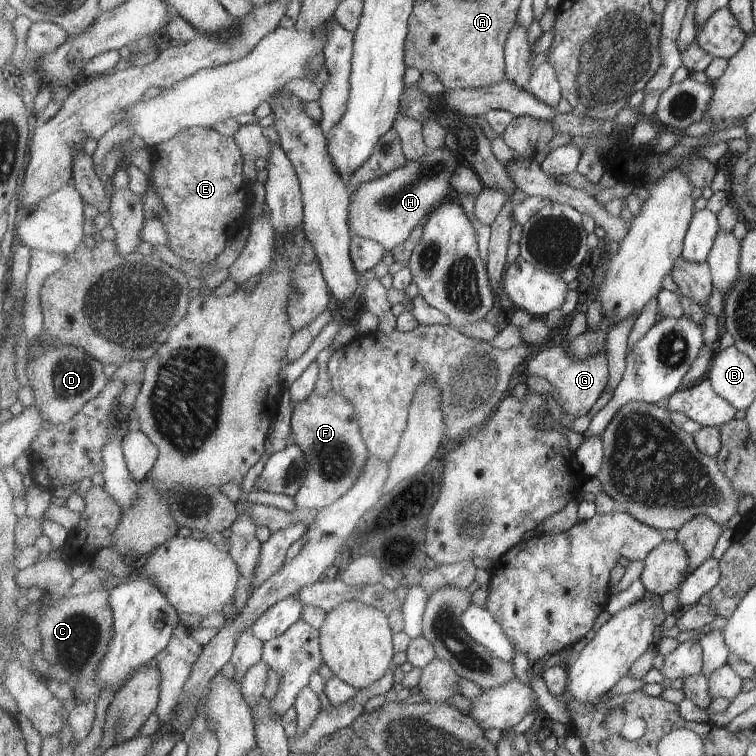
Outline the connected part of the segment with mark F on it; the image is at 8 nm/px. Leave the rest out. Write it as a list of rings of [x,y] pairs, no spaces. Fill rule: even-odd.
[[[333,390],[325,396],[311,394],[305,402],[299,402],[295,406],[292,414],[292,434],[295,434],[296,444],[301,446],[301,450],[305,452],[305,458],[307,458],[307,476],[303,482],[303,488],[294,496],[296,506],[313,510],[331,506],[353,488],[355,482],[359,480],[359,476],[363,474],[363,468],[370,457],[369,450],[363,440],[362,430],[355,420],[353,402],[343,398],[342,394],[335,394]]]

